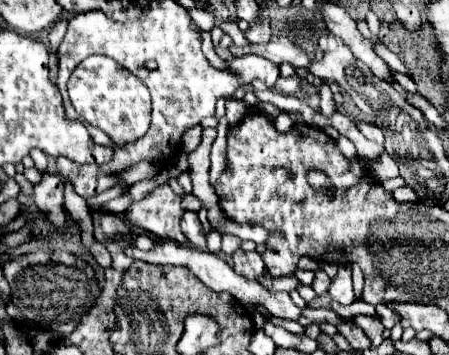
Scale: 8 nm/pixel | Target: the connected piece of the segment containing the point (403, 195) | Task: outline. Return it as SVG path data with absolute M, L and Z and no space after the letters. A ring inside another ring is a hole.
M404 186L392 192L393 197L401 202L416 202L419 200L418 195L409 186Z

